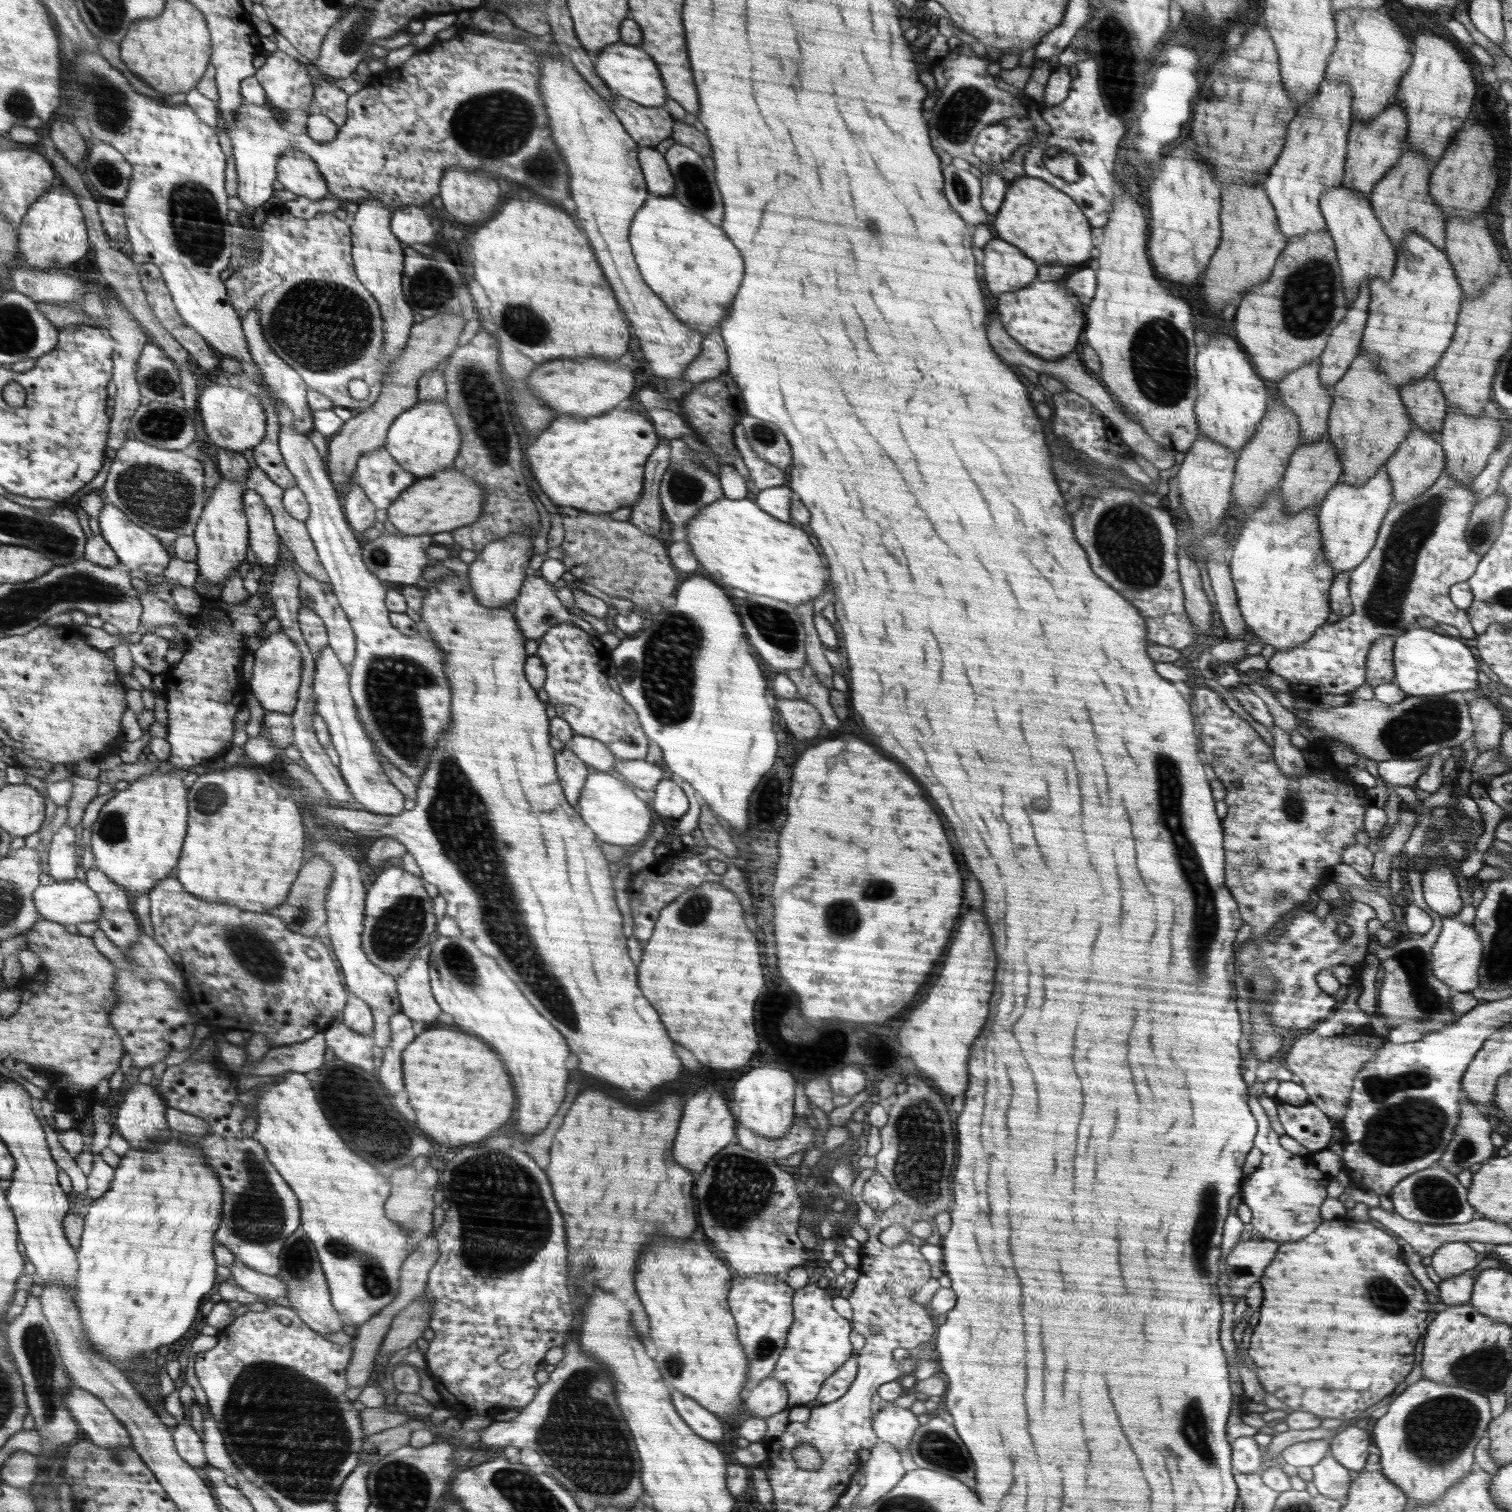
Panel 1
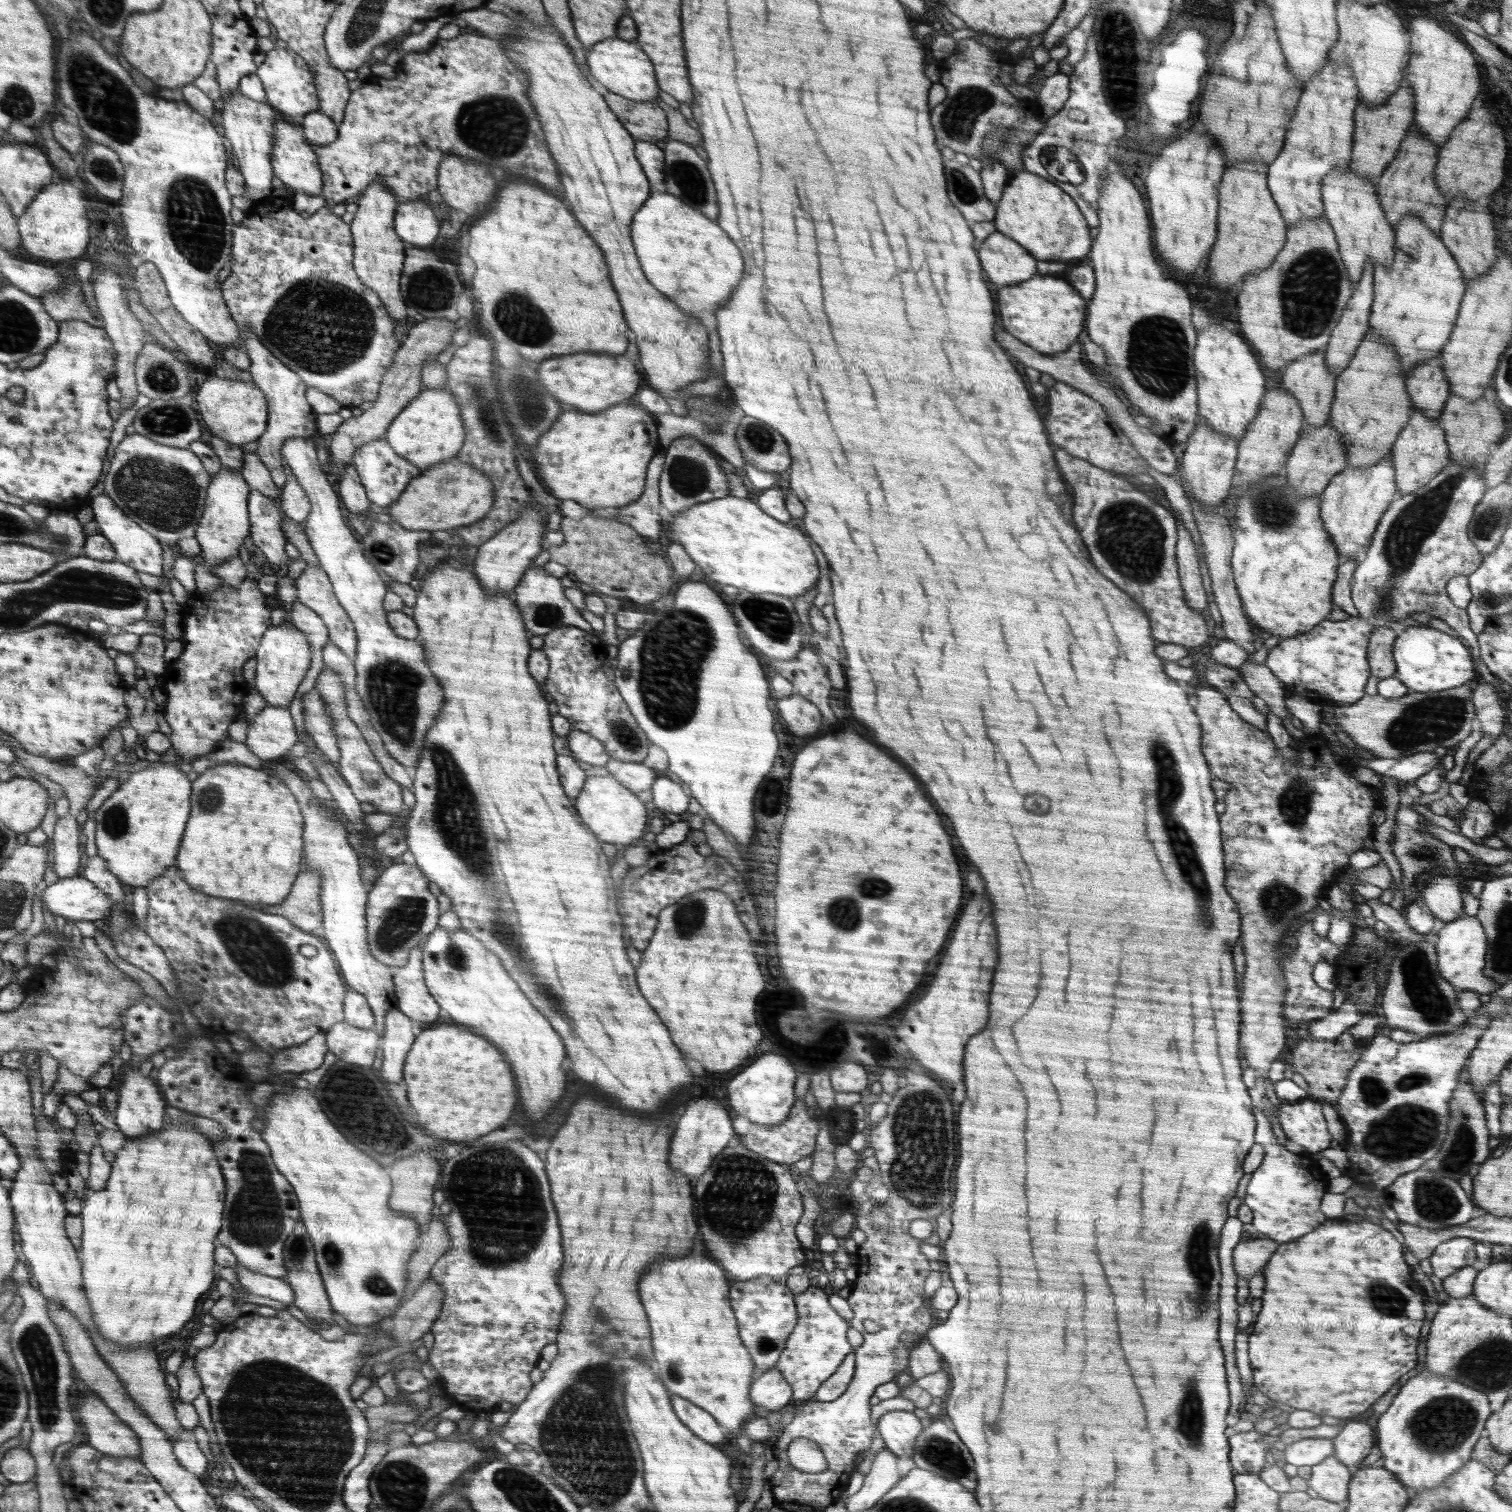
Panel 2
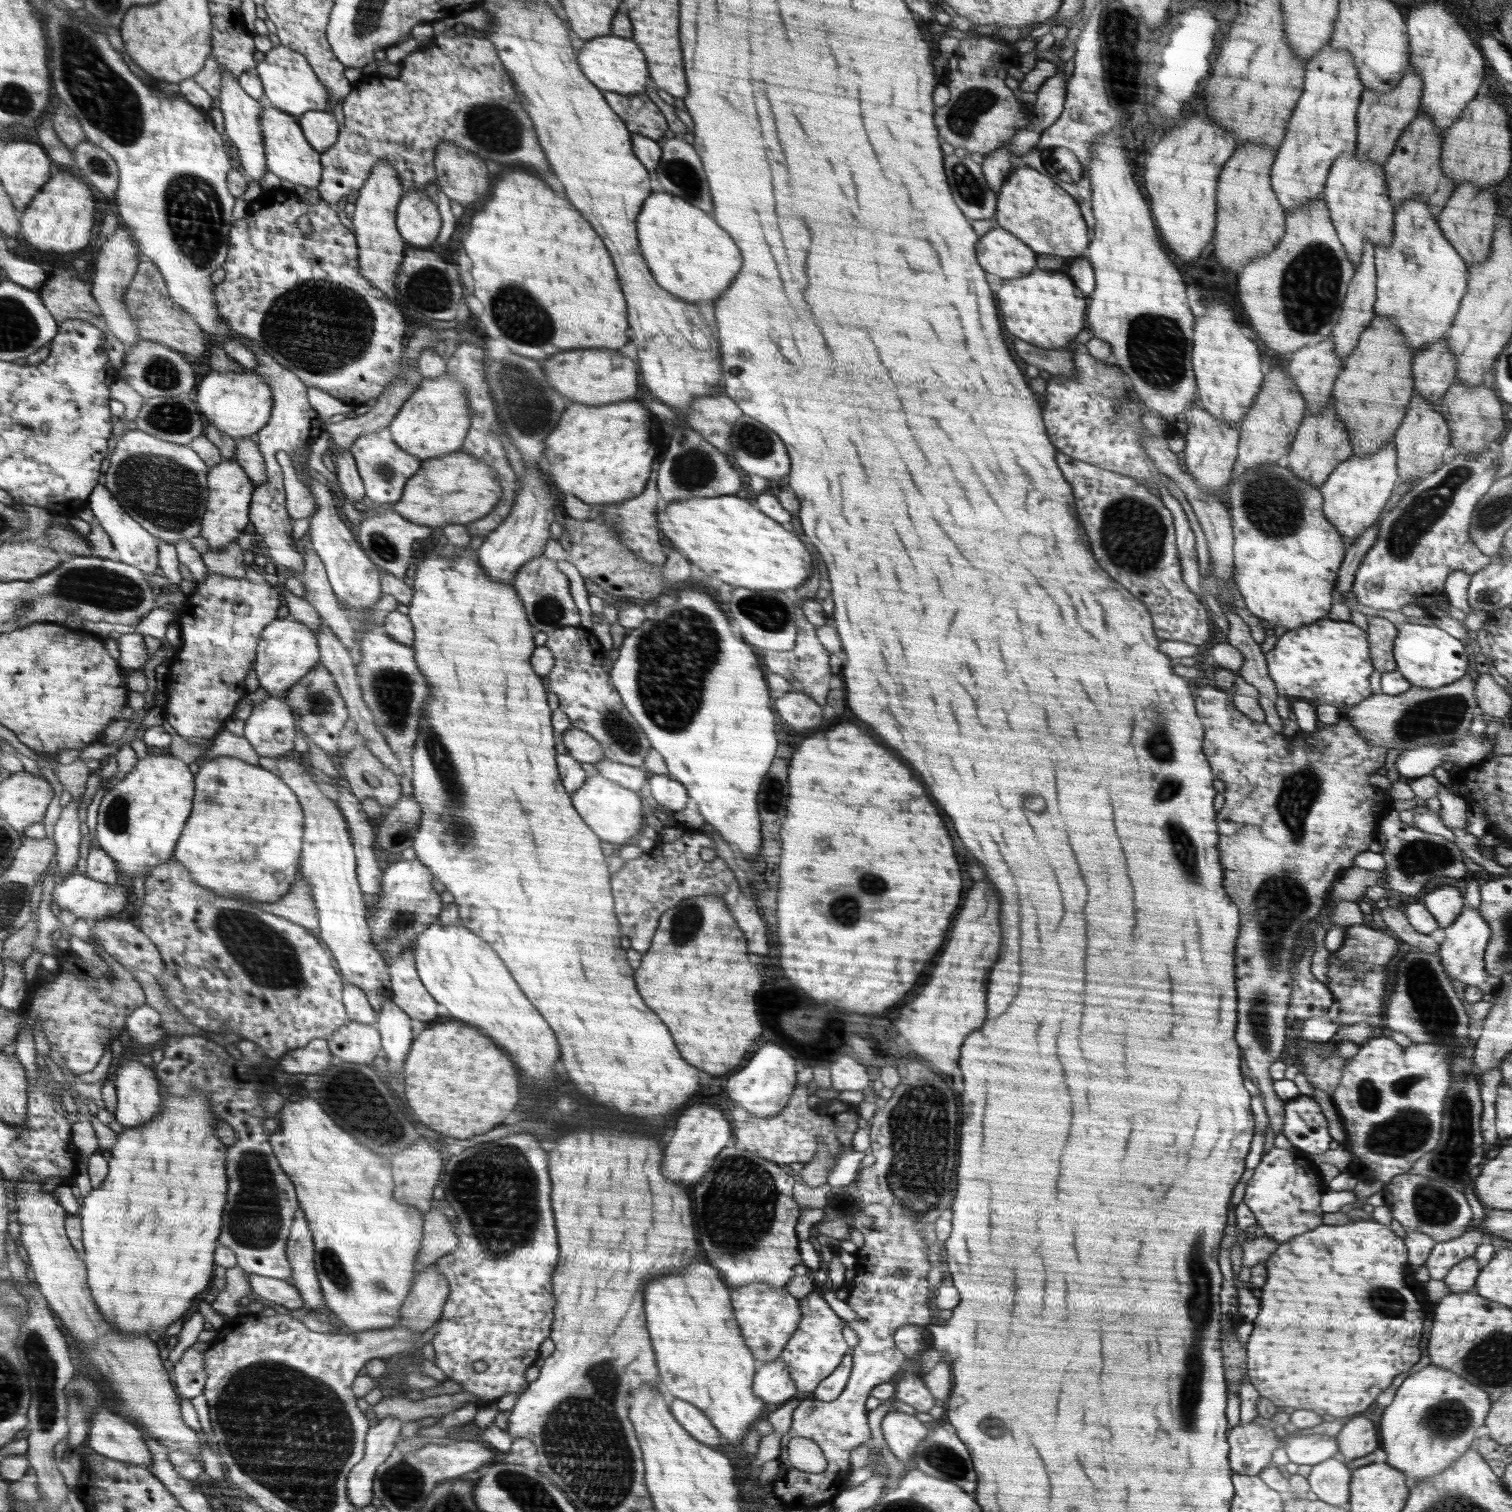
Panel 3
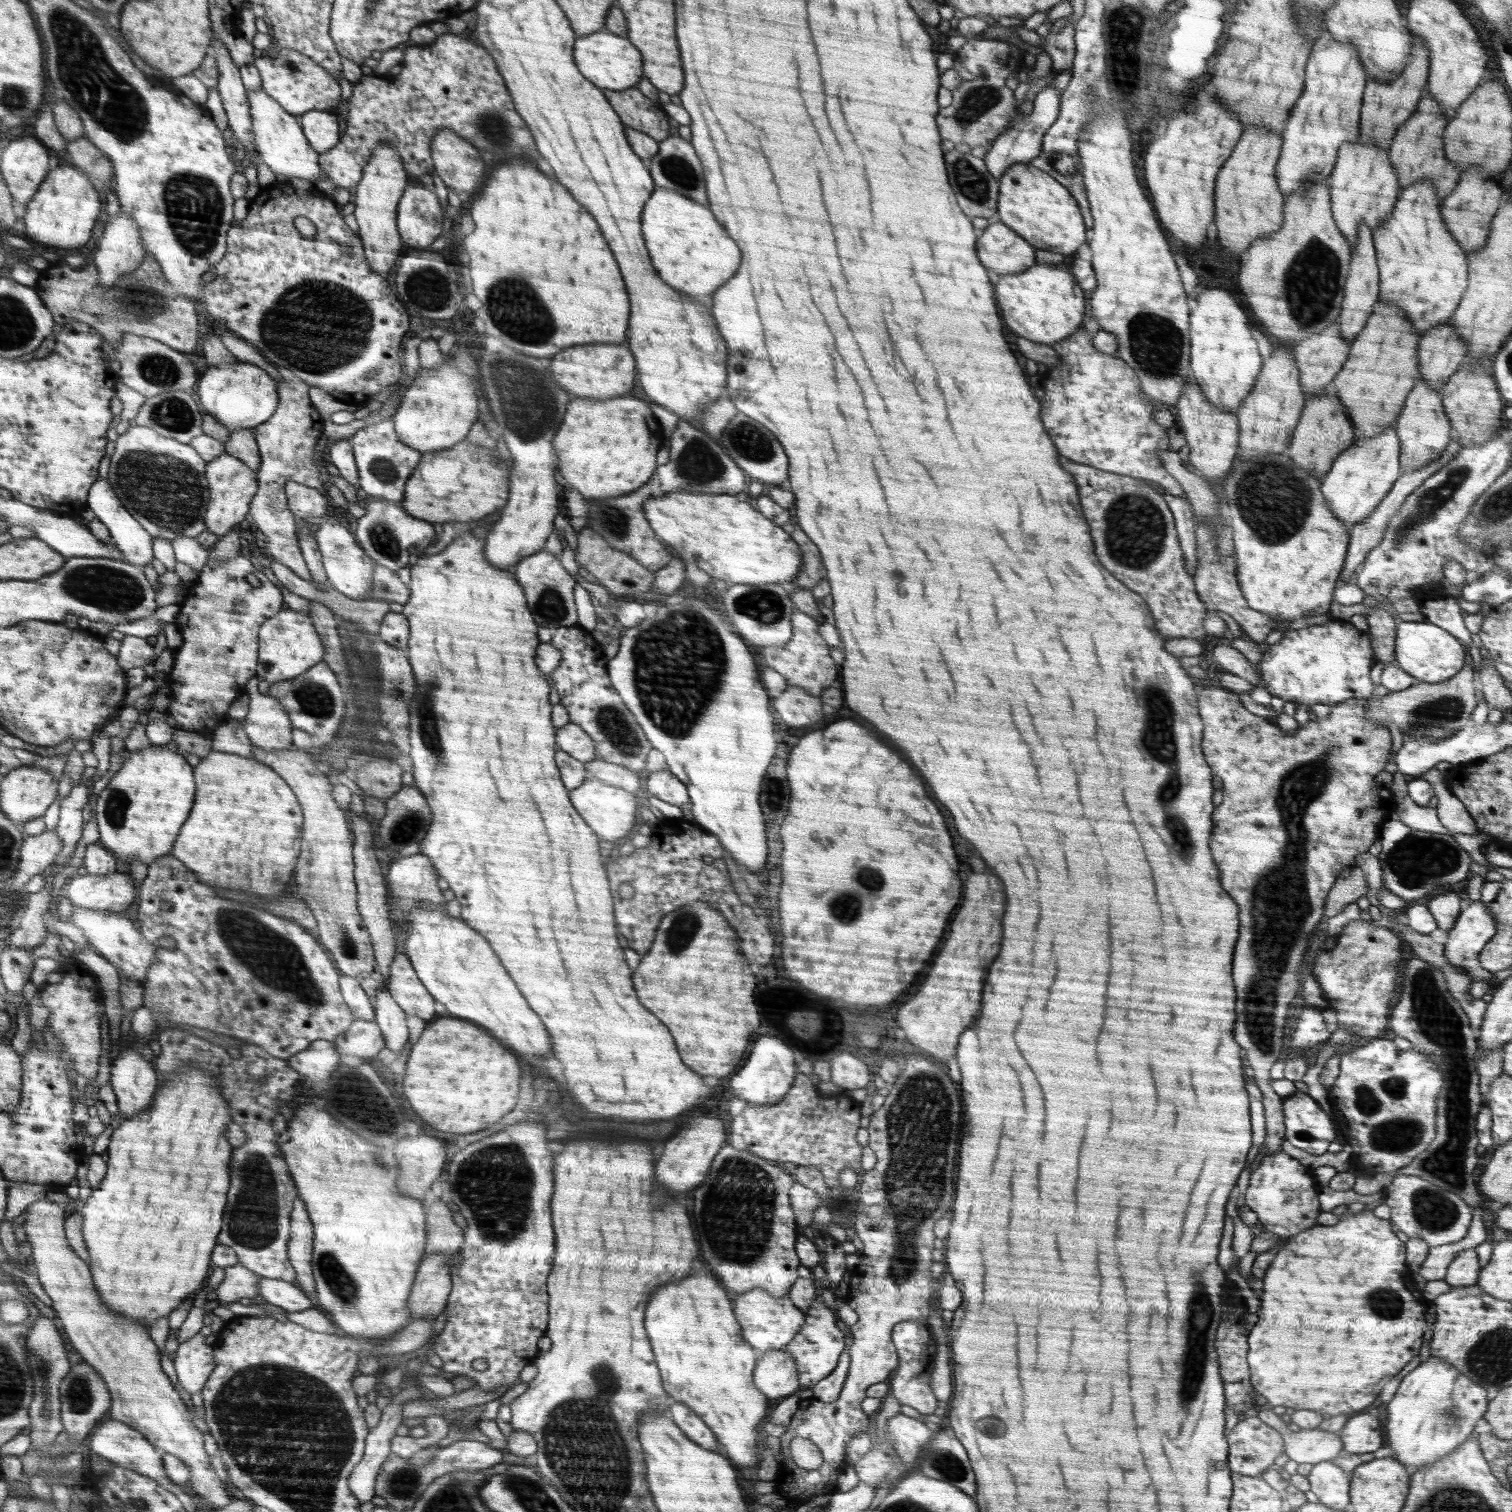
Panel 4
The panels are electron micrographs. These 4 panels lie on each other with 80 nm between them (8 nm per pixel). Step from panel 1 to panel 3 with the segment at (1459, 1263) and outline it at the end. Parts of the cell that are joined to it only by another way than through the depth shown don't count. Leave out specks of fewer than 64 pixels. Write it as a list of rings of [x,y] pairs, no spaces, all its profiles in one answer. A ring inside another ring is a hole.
[[[1475,1225],[1475,1228],[1467,1230],[1458,1238],[1436,1242],[1425,1263],[1430,1279],[1442,1281],[1455,1264],[1474,1257],[1474,1251],[1483,1238],[1483,1232]]]

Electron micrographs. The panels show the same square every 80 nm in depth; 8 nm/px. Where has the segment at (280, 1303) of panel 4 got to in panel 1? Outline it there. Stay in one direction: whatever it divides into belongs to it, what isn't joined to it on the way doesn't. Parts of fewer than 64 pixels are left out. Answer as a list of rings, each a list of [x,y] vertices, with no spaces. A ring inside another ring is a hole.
[[[238,1258],[229,1267],[229,1270],[232,1274],[232,1284],[249,1293],[270,1300],[286,1297],[286,1294],[288,1294],[286,1285],[277,1277],[252,1270],[252,1268],[244,1266],[244,1263],[240,1262]]]

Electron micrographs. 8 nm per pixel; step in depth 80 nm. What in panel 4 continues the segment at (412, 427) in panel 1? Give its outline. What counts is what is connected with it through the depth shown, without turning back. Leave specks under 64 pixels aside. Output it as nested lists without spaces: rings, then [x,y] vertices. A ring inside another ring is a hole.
[[[447,358],[434,369],[420,368],[416,377],[407,380],[404,397],[392,416],[398,441],[421,454],[459,445],[478,418],[479,398],[474,388],[478,388],[478,382],[474,386],[472,378]]]

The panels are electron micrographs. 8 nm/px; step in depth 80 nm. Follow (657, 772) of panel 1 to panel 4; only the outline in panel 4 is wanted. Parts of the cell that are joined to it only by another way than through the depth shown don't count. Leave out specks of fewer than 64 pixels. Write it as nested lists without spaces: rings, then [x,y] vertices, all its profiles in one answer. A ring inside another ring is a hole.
[[[598,757],[587,762],[586,767],[589,777],[598,778],[609,786],[616,786],[630,793],[639,793],[643,789],[643,777],[618,763],[606,762]]]

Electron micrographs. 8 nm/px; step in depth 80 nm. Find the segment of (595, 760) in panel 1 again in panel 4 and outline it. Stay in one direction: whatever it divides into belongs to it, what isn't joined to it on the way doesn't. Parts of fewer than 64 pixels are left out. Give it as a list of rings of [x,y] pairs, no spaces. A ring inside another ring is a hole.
[[[569,722],[559,728],[560,734],[556,734],[556,742],[560,742],[560,748],[572,755],[572,758],[587,763],[598,758],[598,747],[594,739],[574,722]]]

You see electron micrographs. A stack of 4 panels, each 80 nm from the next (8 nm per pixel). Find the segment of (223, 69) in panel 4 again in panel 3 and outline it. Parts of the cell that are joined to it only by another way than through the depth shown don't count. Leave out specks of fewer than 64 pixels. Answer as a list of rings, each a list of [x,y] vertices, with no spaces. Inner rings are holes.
[[[222,70],[221,91],[217,102],[224,117],[226,136],[229,136],[230,144],[238,149],[244,172],[250,176],[250,180],[258,182],[267,172],[265,146],[260,128],[261,104],[242,90],[237,78],[238,76]]]

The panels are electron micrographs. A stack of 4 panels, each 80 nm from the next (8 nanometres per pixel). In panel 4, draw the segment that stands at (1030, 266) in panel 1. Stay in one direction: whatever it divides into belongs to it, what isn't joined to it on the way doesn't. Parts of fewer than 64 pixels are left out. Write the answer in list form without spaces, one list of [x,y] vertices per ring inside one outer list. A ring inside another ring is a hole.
[[[994,219],[976,244],[982,266],[998,274],[1018,274],[1034,266],[1034,248],[1014,230]]]

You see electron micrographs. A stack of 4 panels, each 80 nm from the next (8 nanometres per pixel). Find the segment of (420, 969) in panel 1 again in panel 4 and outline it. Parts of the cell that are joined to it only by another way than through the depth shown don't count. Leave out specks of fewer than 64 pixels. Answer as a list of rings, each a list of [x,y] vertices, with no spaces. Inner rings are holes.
[[[397,953],[389,968],[387,991],[406,1014],[422,1020],[436,1016],[435,998],[419,981],[414,967],[406,953]]]

